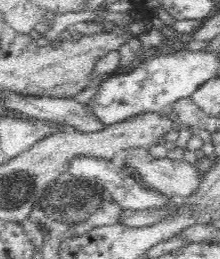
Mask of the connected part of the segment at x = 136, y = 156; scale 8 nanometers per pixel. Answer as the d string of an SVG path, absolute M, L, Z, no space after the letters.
M143 147L124 149L117 159L123 165L128 164L136 169L140 179L150 189L154 188L169 198L174 195L190 197L194 191L198 191L204 174L193 163L169 158L157 159L148 150Z

